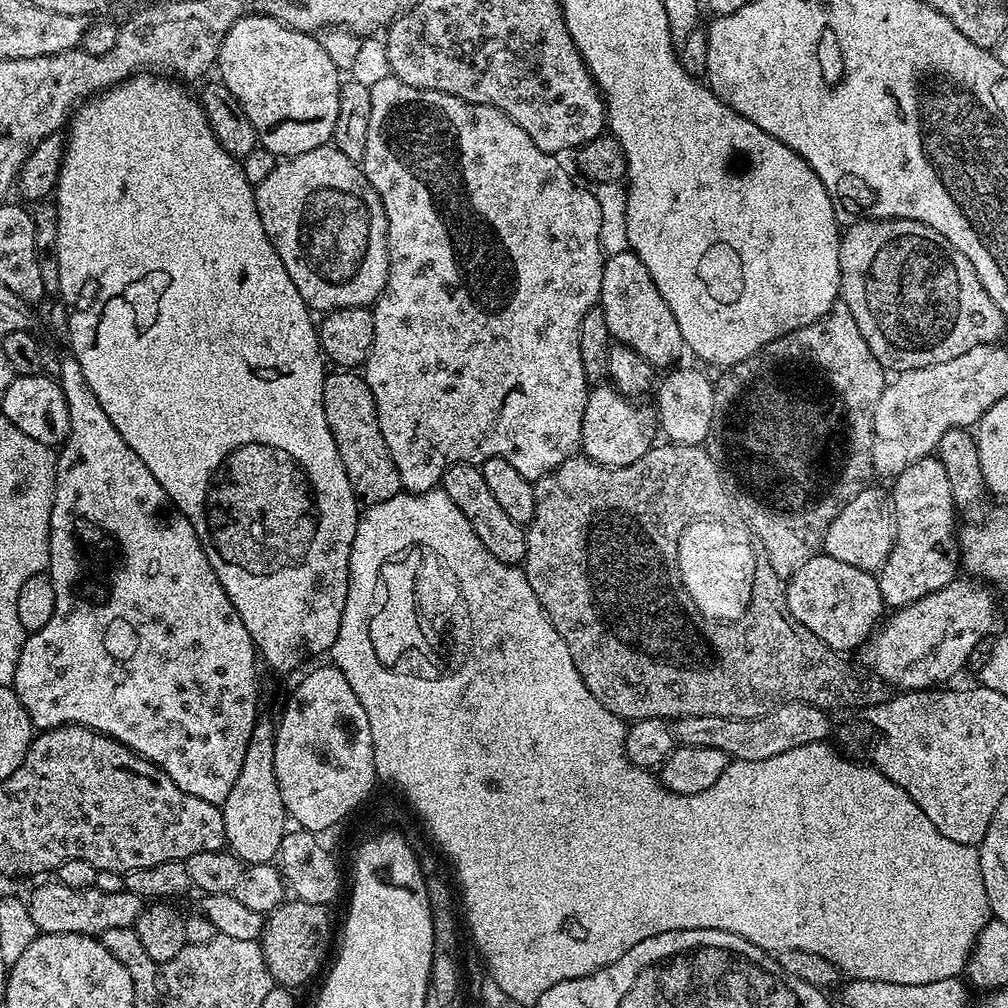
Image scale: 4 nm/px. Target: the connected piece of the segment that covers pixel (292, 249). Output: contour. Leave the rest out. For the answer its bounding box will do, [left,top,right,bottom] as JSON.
[254,146,388,314]

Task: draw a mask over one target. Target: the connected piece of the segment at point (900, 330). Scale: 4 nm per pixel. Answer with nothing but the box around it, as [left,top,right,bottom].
[840,218,1006,373]

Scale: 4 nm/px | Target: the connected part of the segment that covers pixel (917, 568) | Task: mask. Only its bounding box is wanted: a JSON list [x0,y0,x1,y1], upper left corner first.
[878,455,960,610]

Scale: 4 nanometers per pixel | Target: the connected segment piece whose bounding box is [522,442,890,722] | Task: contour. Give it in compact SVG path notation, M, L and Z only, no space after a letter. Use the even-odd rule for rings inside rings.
M671 442L657 443L638 462L630 462L630 466L618 466L607 468L604 464L594 462L590 457L577 454L562 462L562 466L555 468L550 474L535 481L536 505L534 506L534 518L526 525L524 537L526 538L526 554L522 571L524 577L530 582L530 590L538 598L538 602L544 607L544 612L550 618L554 630L566 642L566 650L570 650L570 658L574 658L574 666L586 682L586 690L610 710L610 714L620 717L625 722L633 720L649 720L659 716L669 722L675 722L684 716L713 716L714 718L758 718L762 714L770 714L775 708L783 704L809 704L815 708L833 710L832 708L852 708L851 710L863 710L873 708L890 699L889 685L878 679L877 676L864 674L860 677L845 657L836 652L818 634L810 634L802 622L798 622L788 609L788 593L785 581L774 570L767 566L757 567L754 574L752 601L745 613L737 620L728 623L717 623L708 620L698 610L684 589L674 576L674 557L676 555L677 540L682 537L689 523L698 520L701 508L706 506L707 500L715 499L719 491L719 485L724 481L722 469L716 464L716 460L701 445L682 445Z

